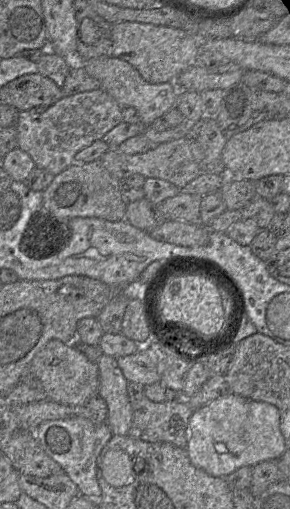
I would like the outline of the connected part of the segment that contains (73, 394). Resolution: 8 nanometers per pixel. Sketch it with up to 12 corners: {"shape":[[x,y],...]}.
{"shape":[[49,341],[28,375],[47,400],[83,406],[99,373],[73,343]]}

